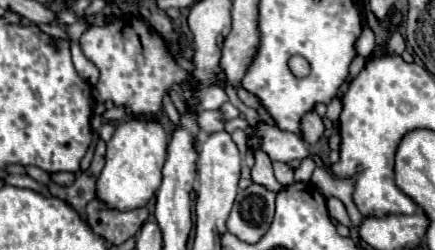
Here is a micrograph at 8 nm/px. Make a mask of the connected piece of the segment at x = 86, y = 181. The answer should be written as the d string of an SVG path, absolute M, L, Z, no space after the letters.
M97 141L97 147L95 147L95 155L93 155L93 161L91 161L91 167L87 171L83 171L75 183L71 187L61 187L53 181L49 181L49 185L45 185L49 189L49 193L53 197L59 197L63 201L69 201L69 205L73 205L73 209L77 209L79 213L85 211L85 205L91 201L91 199L97 199L97 179L99 179L99 171L103 169L105 165L105 141Z

